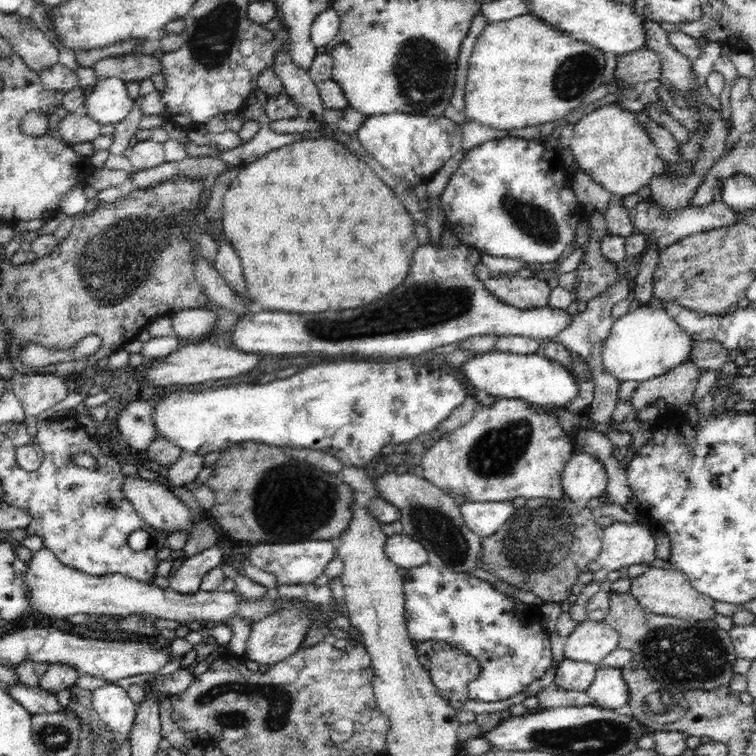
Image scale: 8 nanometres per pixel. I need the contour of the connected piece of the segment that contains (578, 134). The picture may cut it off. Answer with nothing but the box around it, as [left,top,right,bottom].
[566,104,658,200]

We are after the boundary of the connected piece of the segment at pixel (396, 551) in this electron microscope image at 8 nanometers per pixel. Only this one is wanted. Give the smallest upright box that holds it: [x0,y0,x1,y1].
[385,533,429,569]

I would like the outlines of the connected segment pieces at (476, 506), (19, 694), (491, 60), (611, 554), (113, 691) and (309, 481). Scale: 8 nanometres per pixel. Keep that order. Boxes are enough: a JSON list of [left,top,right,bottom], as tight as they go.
[[459,501,515,540],[5,681,71,714],[464,12,605,132],[597,521,655,571],[91,683,137,739],[206,441,354,543]]

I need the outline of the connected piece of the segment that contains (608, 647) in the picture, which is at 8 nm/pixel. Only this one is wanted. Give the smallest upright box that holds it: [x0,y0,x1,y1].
[564,619,619,664]

